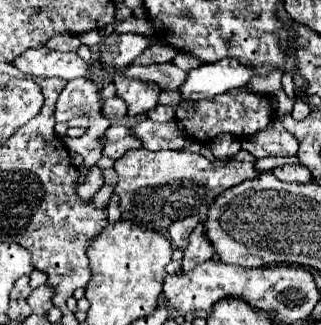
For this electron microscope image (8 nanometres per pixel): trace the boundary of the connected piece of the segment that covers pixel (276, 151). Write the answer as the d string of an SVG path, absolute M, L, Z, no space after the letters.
M275 119L261 133L243 139L243 149L261 157L289 157L297 153L297 139L283 129L283 125Z

